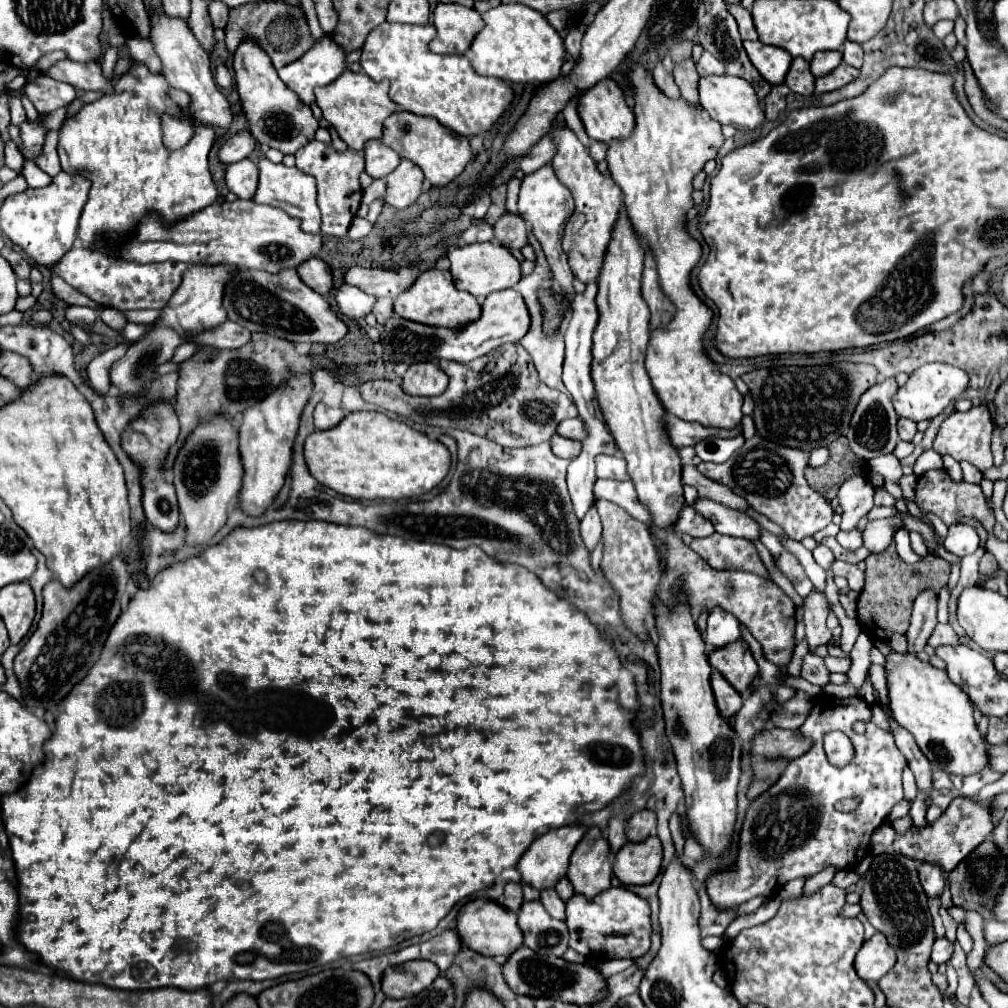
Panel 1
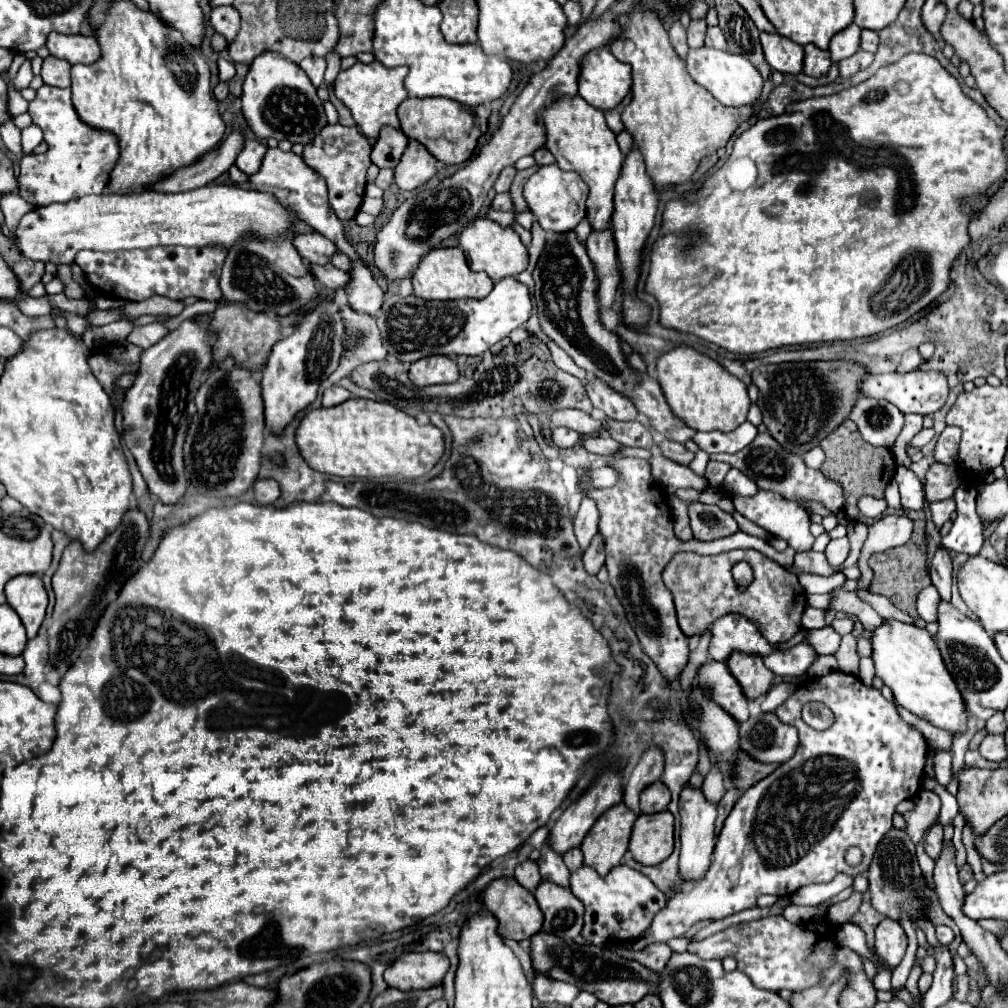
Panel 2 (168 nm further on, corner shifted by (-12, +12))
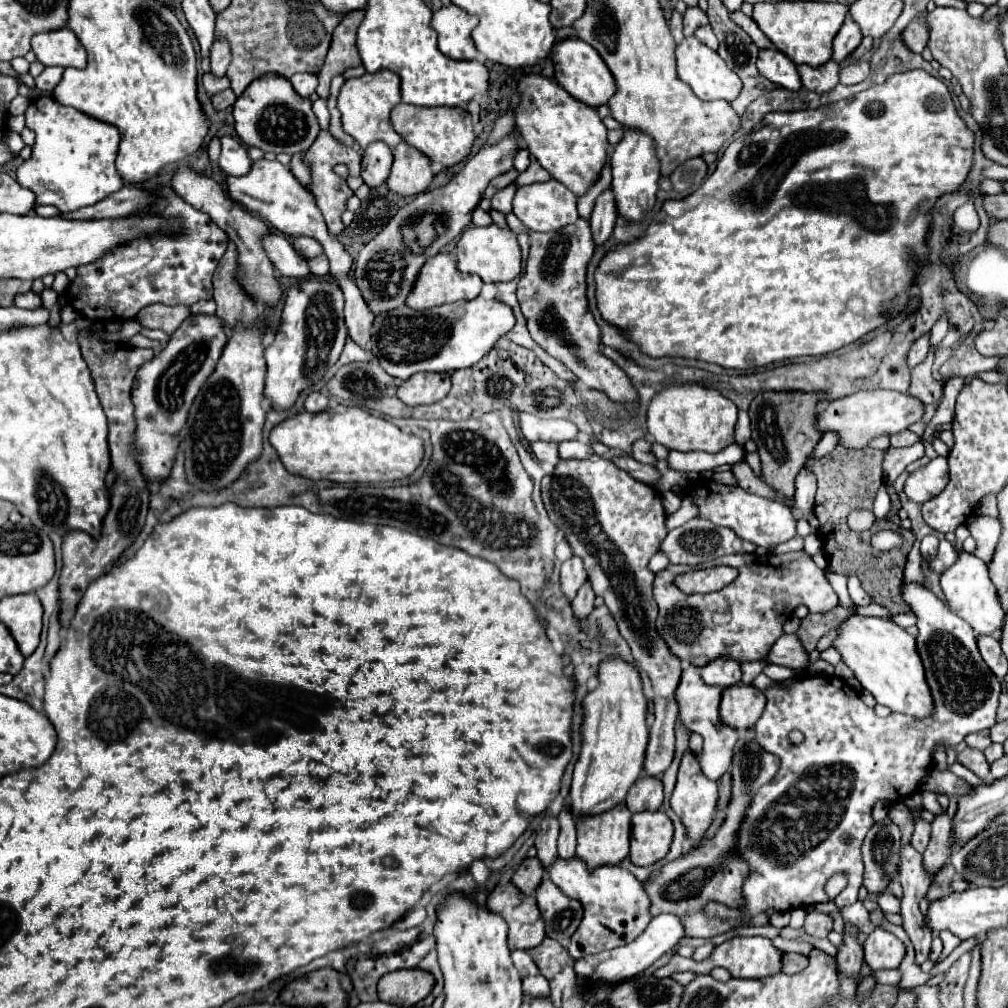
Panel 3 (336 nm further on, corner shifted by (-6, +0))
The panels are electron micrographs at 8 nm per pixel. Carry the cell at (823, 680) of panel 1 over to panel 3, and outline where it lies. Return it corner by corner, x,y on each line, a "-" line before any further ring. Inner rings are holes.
766,664
762,672
764,672
768,678
776,680
776,682
794,678
794,670
792,670
792,668
786,668
786,666
778,666
778,664

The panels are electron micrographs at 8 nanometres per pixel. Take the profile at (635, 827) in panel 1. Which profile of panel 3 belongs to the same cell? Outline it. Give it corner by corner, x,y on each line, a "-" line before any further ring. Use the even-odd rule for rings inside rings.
640,776
634,786
628,792
626,806
632,814
636,812
656,812
662,806
662,780
660,778
650,778
650,776

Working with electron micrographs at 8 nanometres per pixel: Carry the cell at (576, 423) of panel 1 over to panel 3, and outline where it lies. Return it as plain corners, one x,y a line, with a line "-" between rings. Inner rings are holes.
520,414
520,430
528,442
564,442
578,438
576,424
568,420
542,420
532,414

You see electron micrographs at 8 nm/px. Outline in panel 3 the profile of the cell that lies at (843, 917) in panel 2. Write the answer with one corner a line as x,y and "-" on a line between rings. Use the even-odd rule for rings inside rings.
810,912
804,922
804,930
814,936
814,938
826,938
832,932
832,916
820,914
820,912

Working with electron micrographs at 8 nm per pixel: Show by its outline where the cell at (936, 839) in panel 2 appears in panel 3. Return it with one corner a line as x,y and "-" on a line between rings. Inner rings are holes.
918,820
916,828
914,828
914,834
912,834
912,846
918,852
924,852
928,842
930,842
930,824
924,822
924,820

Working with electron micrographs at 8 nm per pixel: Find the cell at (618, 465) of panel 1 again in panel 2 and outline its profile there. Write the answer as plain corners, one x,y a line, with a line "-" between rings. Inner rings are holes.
608,434
604,436
590,436
590,438
582,438
582,446
588,450
588,452
594,452
594,454
600,454
600,456
614,456
620,448
620,444
616,440
612,440

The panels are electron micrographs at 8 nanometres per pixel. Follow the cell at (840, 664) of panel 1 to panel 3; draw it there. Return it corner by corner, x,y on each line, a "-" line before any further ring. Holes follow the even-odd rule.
782,634
768,654
768,662
804,670
808,666
808,652
796,634

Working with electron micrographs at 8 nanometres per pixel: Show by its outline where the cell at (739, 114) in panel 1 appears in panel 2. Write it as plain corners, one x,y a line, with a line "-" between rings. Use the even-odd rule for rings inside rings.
690,48
686,56
688,74
694,78
696,84
708,88
712,96
722,102
724,106
748,106
754,104
762,92
762,76
756,68
740,54
730,54
718,48

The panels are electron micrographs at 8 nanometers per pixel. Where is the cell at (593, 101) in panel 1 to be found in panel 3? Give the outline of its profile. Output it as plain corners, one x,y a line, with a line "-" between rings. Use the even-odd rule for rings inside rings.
568,38
556,44
554,48
554,70
556,70
556,80
558,84
576,100
586,102
586,106
590,108
600,108
604,104
610,102
610,98
616,92
616,84
614,84
614,76
608,72
608,66
604,64
604,60
598,56
598,52
588,46
586,42
582,42
580,38

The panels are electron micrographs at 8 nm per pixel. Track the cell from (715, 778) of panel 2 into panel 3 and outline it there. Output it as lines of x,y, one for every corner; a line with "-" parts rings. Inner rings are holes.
684,666
682,680
676,690
676,700
680,706
680,720
682,724
698,732
704,738
704,750
700,754
700,768
708,780
718,780
724,772
728,772
732,754
734,754
734,744
738,740
738,732
720,720
720,700
722,700
722,688
714,688
710,684
704,684
700,672
696,666

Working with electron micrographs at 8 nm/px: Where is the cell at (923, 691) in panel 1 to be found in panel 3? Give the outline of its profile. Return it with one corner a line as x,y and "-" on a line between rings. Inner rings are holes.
852,614
846,622
842,622
840,630
842,632
834,640
834,646
840,650
842,660
854,670
860,684
874,694
878,704
918,720
934,712
934,698
930,696
930,686
926,682
914,636
896,626
892,620
858,614

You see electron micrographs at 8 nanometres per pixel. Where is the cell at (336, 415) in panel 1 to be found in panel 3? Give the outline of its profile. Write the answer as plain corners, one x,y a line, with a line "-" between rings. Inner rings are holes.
312,392
304,402
304,408
310,414
320,414
320,412
328,410
328,406
330,406
330,398
326,394
322,394
322,392

